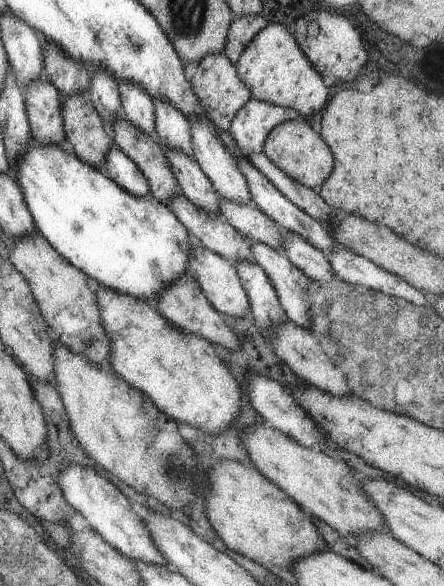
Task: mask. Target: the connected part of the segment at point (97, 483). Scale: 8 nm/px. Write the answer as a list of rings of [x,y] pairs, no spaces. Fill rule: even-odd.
[[[81,465],[63,468],[63,472],[58,474],[57,482],[66,503],[73,511],[79,512],[107,544],[133,562],[141,561],[166,568],[166,562],[152,541],[144,522],[135,515],[131,504],[114,483],[100,477],[93,469]]]

